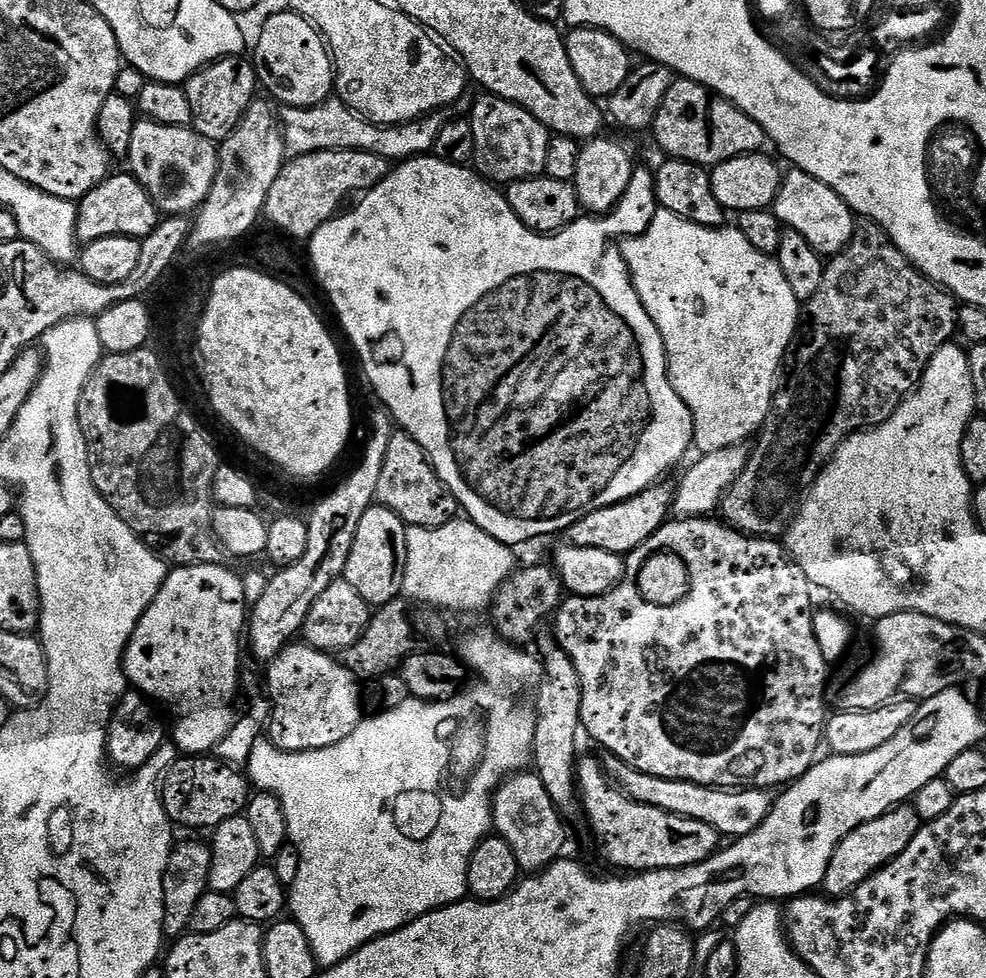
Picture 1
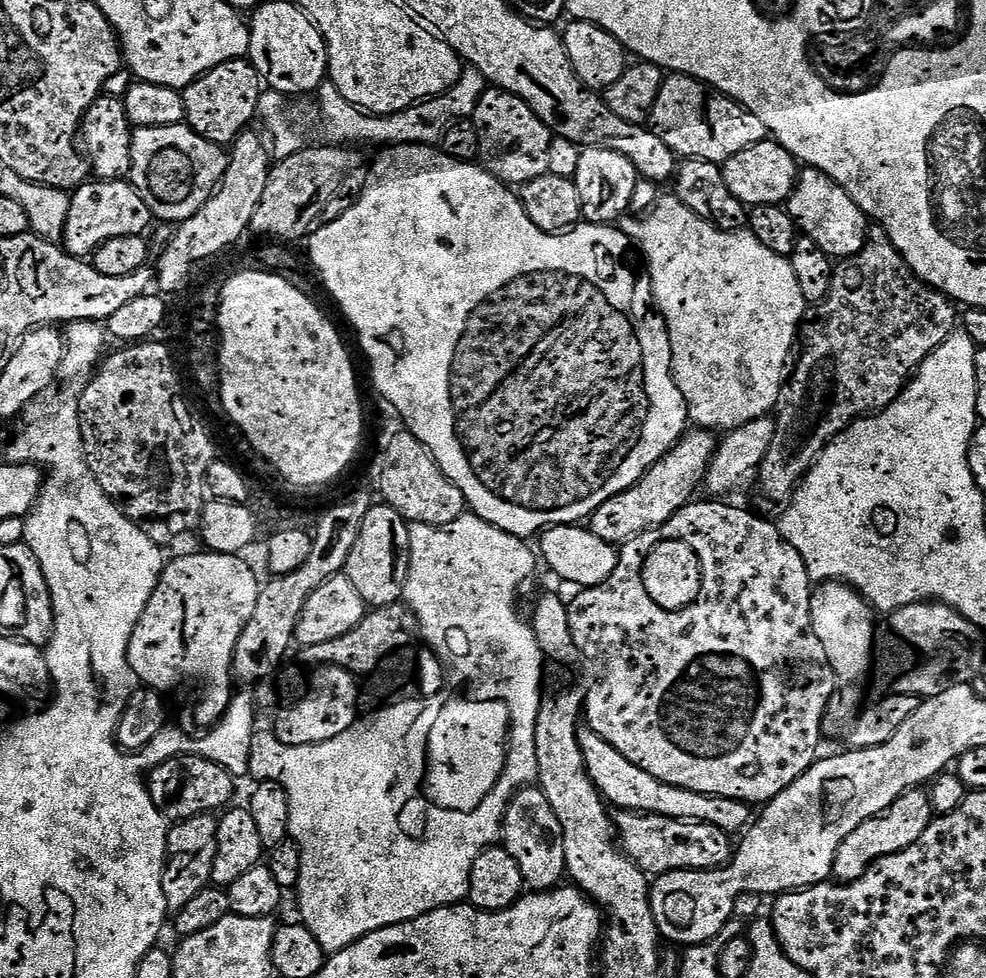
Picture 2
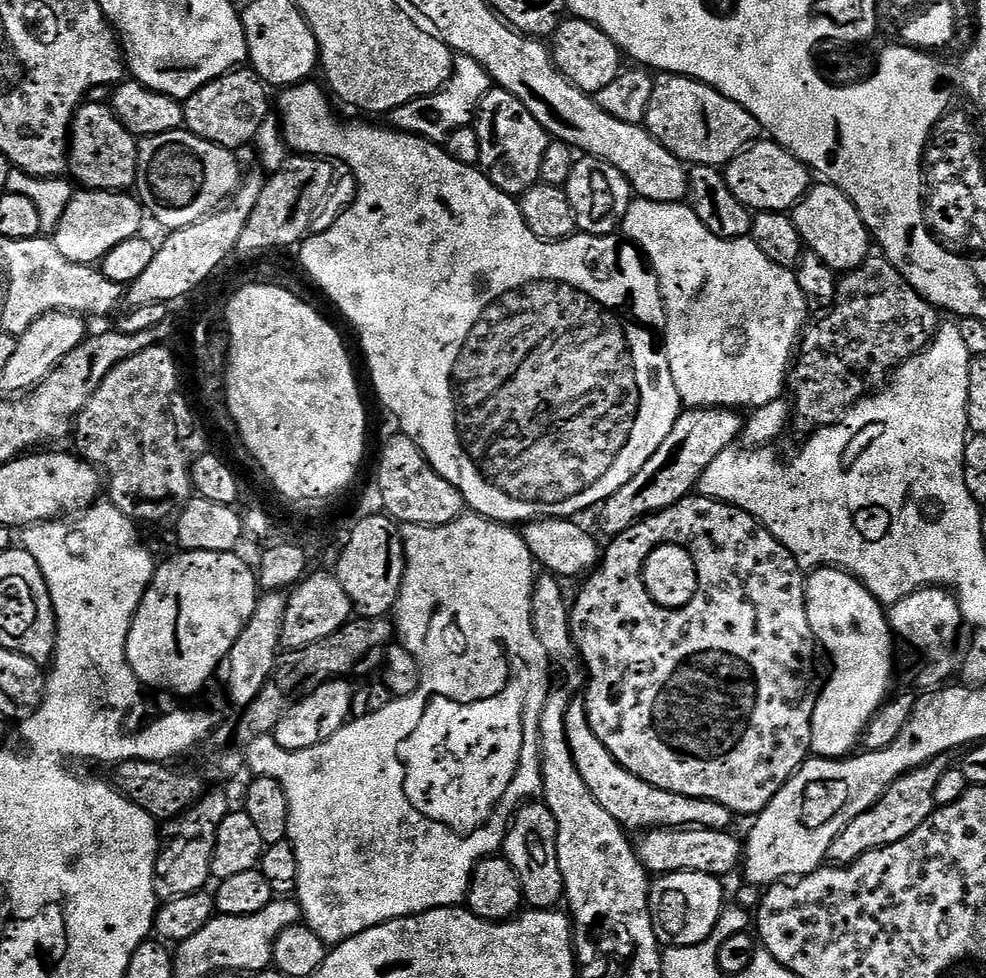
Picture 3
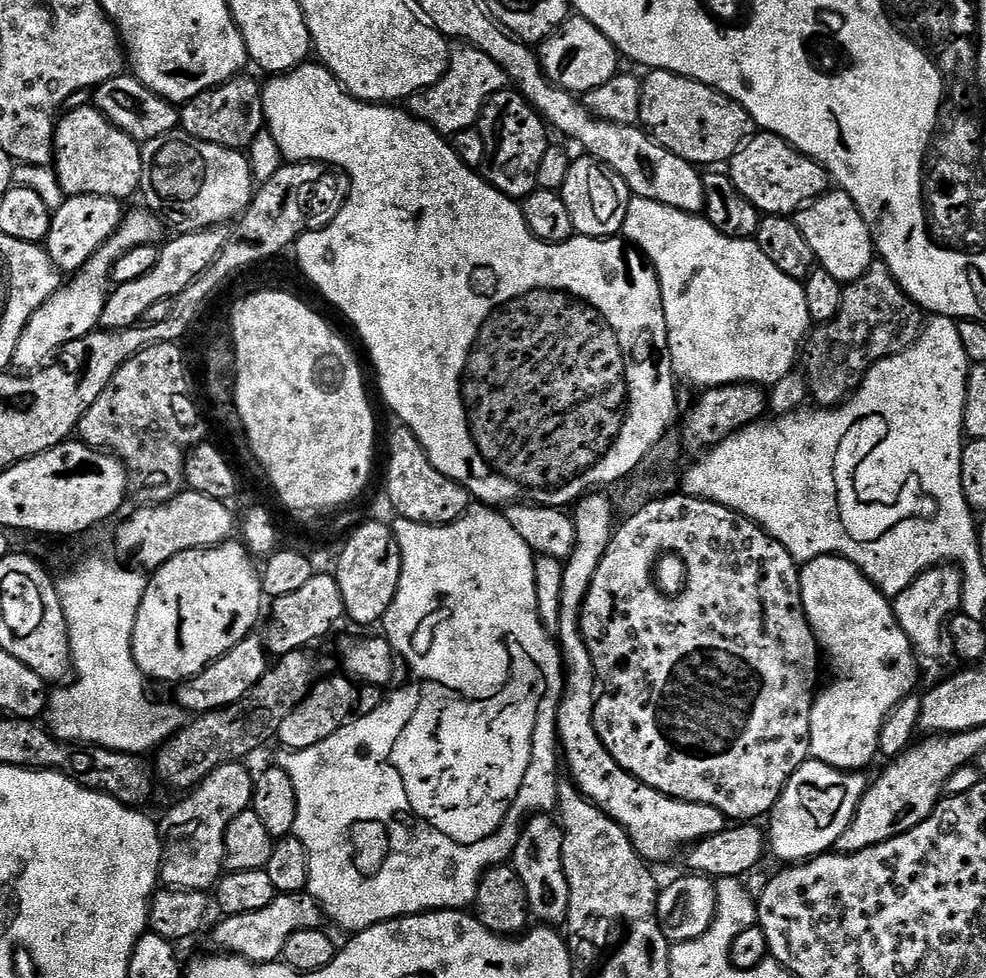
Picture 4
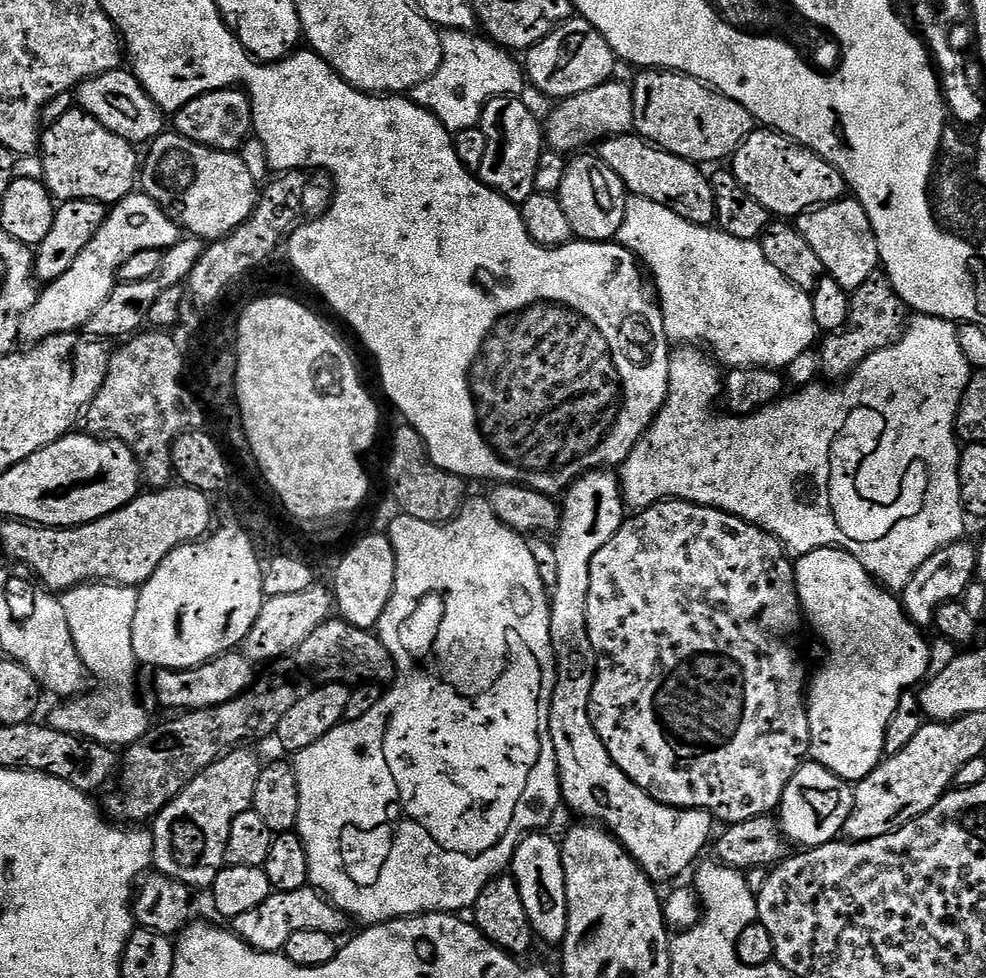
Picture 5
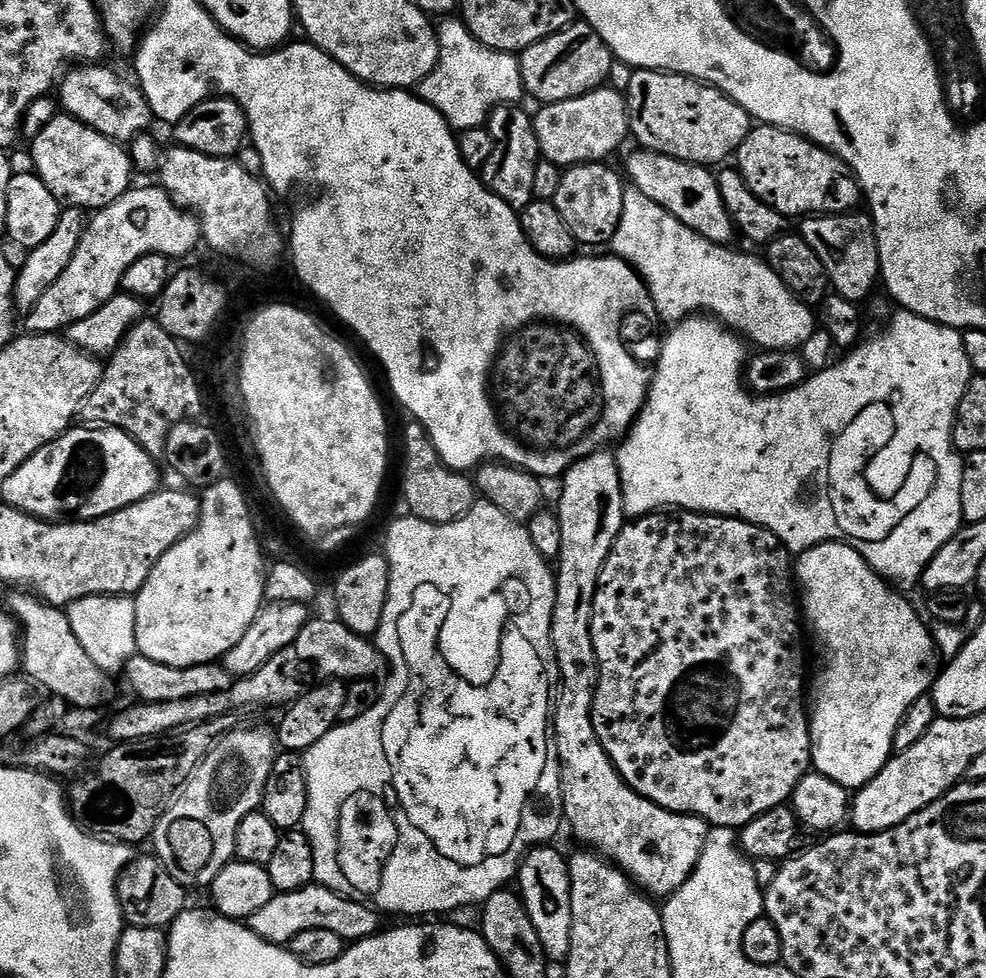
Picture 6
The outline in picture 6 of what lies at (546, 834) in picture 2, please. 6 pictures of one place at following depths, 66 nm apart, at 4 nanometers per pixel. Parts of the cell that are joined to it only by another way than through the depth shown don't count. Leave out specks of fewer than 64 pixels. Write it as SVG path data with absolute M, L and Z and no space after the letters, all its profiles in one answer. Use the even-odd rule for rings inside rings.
M541 846L531 849L524 857L518 873L518 891L524 898L524 905L542 938L544 952L549 961L567 961L572 933L572 911L570 910L570 878L568 860L556 846ZM520 884L520 885L519 885Z

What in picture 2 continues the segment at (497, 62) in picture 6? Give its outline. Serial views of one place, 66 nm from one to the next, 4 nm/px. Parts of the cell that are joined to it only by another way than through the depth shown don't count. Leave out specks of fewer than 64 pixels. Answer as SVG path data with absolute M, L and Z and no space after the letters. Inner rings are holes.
M468 66L460 73L460 80L443 96L435 96L429 100L421 100L419 104L406 110L398 110L389 116L379 116L373 112L364 112L358 106L346 102L342 94L331 82L320 85L316 100L316 132L325 145L361 146L360 144L376 144L375 146L391 146L394 144L431 144L439 145L448 129L461 122L471 121L476 113L482 94L490 85L479 70Z

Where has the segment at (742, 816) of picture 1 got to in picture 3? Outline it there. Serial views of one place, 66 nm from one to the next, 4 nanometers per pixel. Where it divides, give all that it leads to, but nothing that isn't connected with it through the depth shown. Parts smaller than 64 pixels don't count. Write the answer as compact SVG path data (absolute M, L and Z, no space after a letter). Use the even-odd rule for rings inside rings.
M583 707L570 709L568 717L565 717L562 723L566 726L570 752L574 754L574 762L578 765L582 780L586 782L586 786L590 786L590 794L598 798L598 806L602 806L602 810L606 810L606 814L610 814L610 818L614 818L625 830L689 826L728 830L733 827L731 824L734 813L726 806L702 798L690 798L658 790L658 786L650 786L650 782L642 782L642 778L630 774L630 770L622 767L610 754L610 750L606 750L606 746L598 742L598 734L594 734L587 711Z

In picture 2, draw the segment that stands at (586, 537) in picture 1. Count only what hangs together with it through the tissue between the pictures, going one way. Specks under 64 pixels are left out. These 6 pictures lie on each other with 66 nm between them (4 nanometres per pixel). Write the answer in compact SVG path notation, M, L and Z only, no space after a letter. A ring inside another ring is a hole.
M693 427L685 431L676 445L662 459L654 462L654 466L650 466L646 474L642 474L642 478L633 488L627 488L622 494L598 506L598 510L590 517L591 532L606 543L619 546L674 518L678 510L693 503L697 495L696 487L700 488L705 481L705 472L717 445L717 437L703 428Z

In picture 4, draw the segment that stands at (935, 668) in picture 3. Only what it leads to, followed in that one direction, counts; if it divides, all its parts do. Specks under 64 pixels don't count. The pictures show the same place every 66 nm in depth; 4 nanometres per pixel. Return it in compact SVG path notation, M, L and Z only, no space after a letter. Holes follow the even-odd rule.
M941 562L934 568L928 568L917 580L910 582L892 600L892 609L917 653L932 656L946 640L946 625L964 603L964 574L952 562Z

